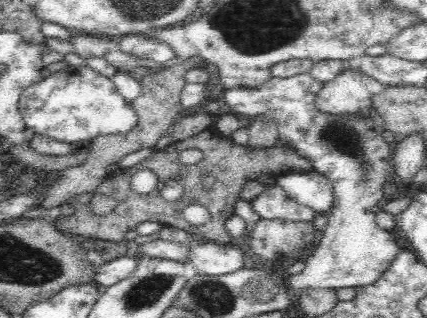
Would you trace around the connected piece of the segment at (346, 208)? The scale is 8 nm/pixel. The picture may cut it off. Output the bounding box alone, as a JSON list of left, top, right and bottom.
[220,74,400,298]

